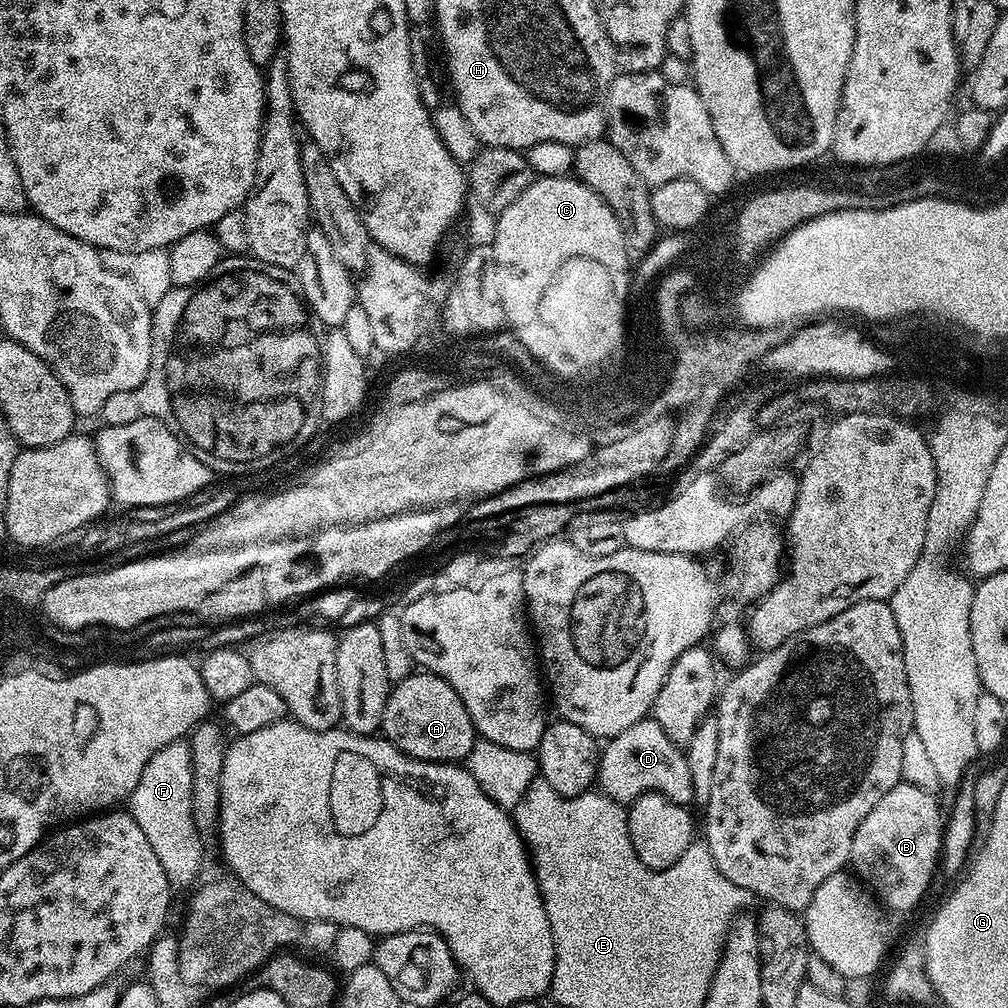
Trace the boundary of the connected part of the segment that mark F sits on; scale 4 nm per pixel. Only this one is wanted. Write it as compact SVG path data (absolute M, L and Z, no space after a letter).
M183 739L158 750L158 754L146 762L146 770L142 770L142 778L138 778L138 786L132 791L131 804L130 814L134 822L138 822L142 834L146 834L150 846L154 846L154 854L158 854L158 862L162 862L162 870L166 870L169 881L184 884L198 875L200 863L204 860L204 844L200 841L201 829L192 813L192 749Z

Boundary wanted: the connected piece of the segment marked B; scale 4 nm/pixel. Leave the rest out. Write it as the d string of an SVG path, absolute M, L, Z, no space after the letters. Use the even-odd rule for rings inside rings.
M902 782L898 786L894 786L894 790L889 790L880 799L878 806L874 806L874 810L870 810L870 814L866 814L866 818L862 818L862 826L858 826L858 830L854 834L854 846L850 861L851 871L877 897L886 899L890 904L899 908L907 908L916 900L917 896L929 894L933 875L938 868L944 829L942 827L942 812L940 816L940 808L934 799L936 798L924 789Z

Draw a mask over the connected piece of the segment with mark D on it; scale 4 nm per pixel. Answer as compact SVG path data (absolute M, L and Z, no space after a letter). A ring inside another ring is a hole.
M639 720L634 726L611 737L605 744L608 745L605 748L603 745L598 756L598 788L613 802L628 806L648 792L656 792L673 800L675 804L686 806L693 801L694 791L687 755L672 744L670 738L666 738L662 726L658 726L656 720Z

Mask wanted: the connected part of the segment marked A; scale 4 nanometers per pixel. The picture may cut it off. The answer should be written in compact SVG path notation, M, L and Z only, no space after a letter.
M415 670L409 676L404 676L400 681L391 685L386 702L386 710L382 710L380 732L383 739L394 745L400 752L413 756L416 760L435 760L437 762L464 762L469 759L473 741L476 736L472 727L472 719L454 686L446 682L435 672Z

